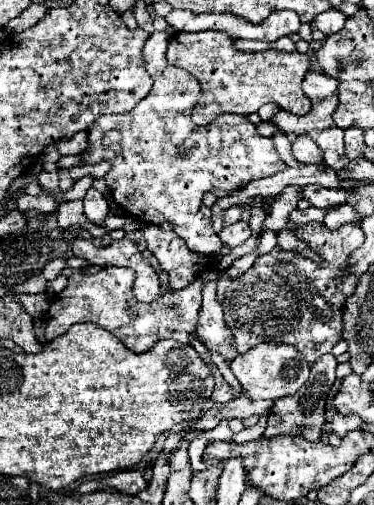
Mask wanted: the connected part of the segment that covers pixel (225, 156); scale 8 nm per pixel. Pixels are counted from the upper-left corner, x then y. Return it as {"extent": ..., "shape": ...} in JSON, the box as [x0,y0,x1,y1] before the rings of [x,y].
{"extent":[79,32,287,256],"shape":[[[153,32],[143,48],[145,58],[151,58],[151,78],[155,80],[151,92],[141,102],[137,102],[137,106],[127,114],[115,114],[115,116],[111,114],[111,116],[97,118],[97,122],[87,132],[89,146],[85,148],[85,152],[79,154],[79,158],[83,160],[83,164],[99,164],[103,160],[111,164],[111,170],[103,176],[103,180],[107,182],[115,204],[121,206],[127,214],[149,224],[171,222],[175,228],[175,234],[187,242],[189,250],[215,256],[219,254],[223,244],[219,236],[213,232],[211,220],[199,214],[203,194],[215,192],[217,196],[229,196],[253,180],[283,172],[287,164],[279,158],[279,152],[275,150],[273,140],[263,138],[257,132],[257,126],[249,122],[247,116],[221,114],[211,124],[205,124],[205,126],[193,124],[191,110],[197,104],[199,84],[187,70],[181,70],[167,62],[165,50],[167,50],[169,38],[171,36],[167,32]]]}

